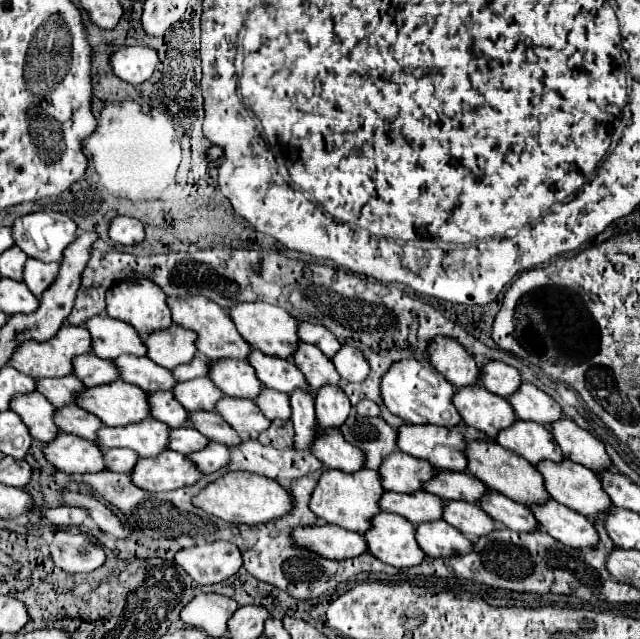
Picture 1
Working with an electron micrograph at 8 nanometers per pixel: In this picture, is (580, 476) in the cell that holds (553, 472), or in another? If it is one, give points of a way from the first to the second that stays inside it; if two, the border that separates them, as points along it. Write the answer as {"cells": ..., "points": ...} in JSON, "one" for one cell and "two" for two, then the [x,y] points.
{"cells":"one","points":[[567,475]]}

